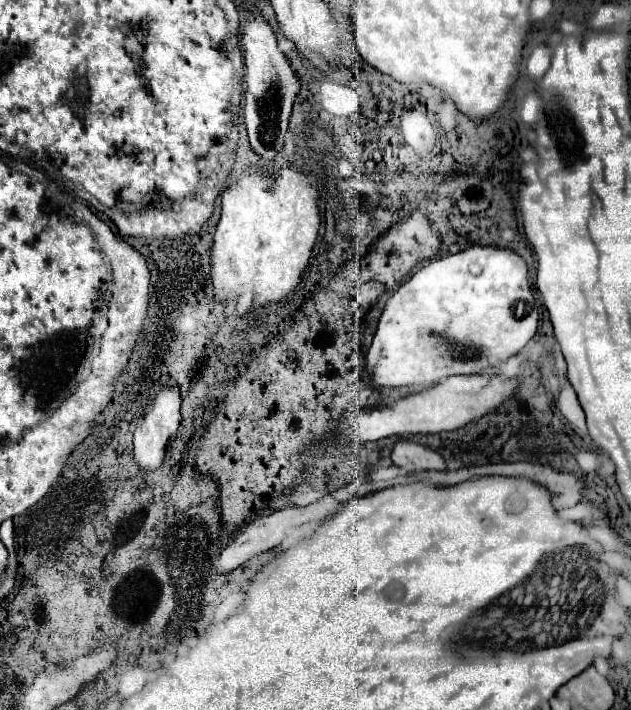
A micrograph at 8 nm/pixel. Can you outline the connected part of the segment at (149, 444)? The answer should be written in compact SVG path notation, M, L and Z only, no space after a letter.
M171 385L171 387L165 387L161 391L157 391L157 395L145 405L143 415L137 419L135 439L133 439L135 461L139 463L141 469L153 471L153 469L157 469L163 463L167 445L173 441L173 437L175 437L175 433L179 429L179 421L181 421L179 407L181 407L181 395L179 395L179 387L177 385Z

